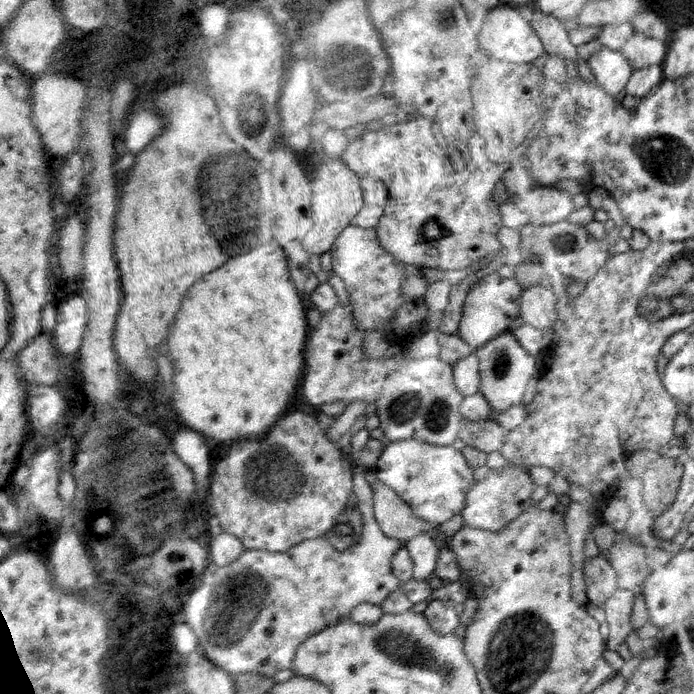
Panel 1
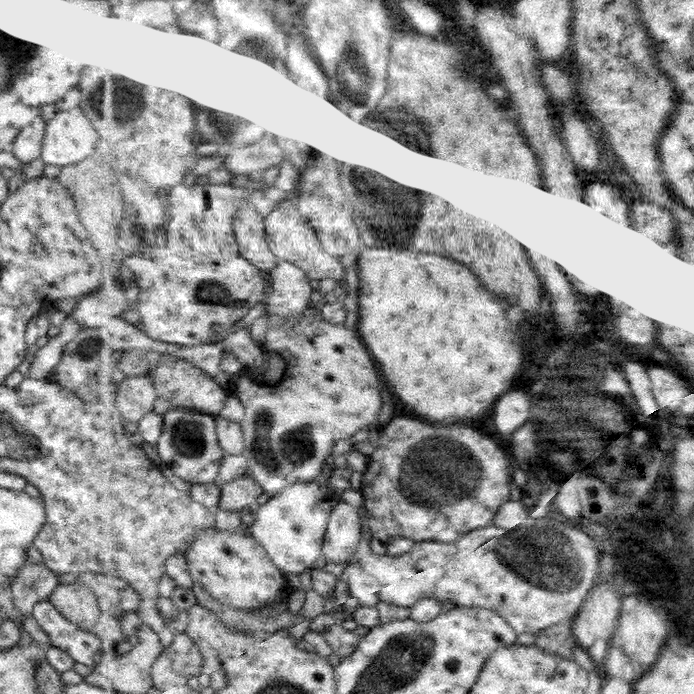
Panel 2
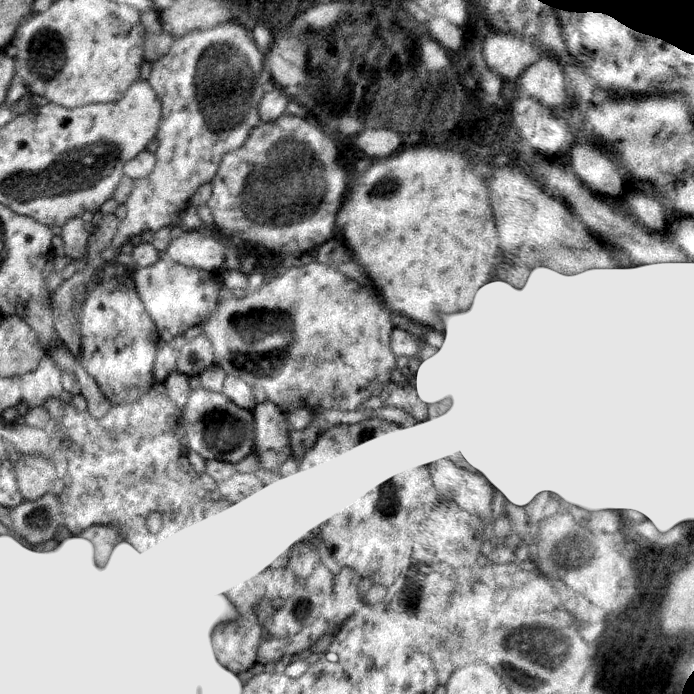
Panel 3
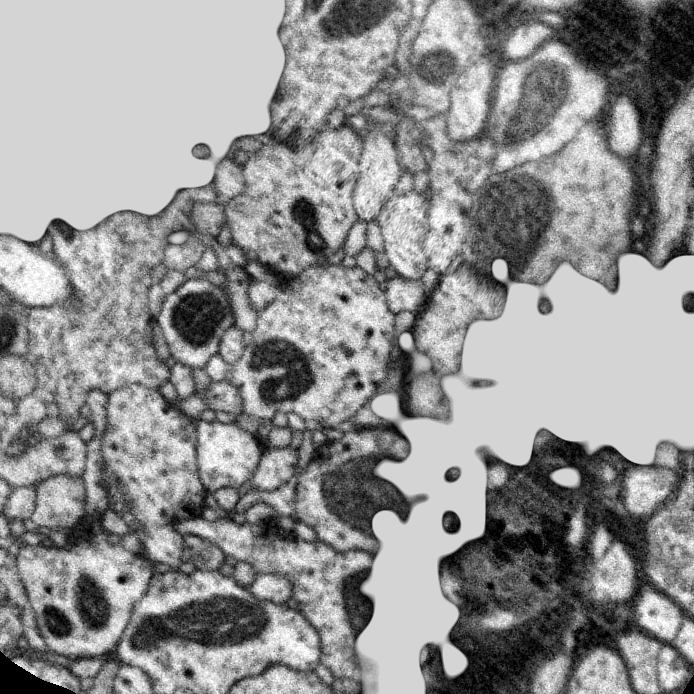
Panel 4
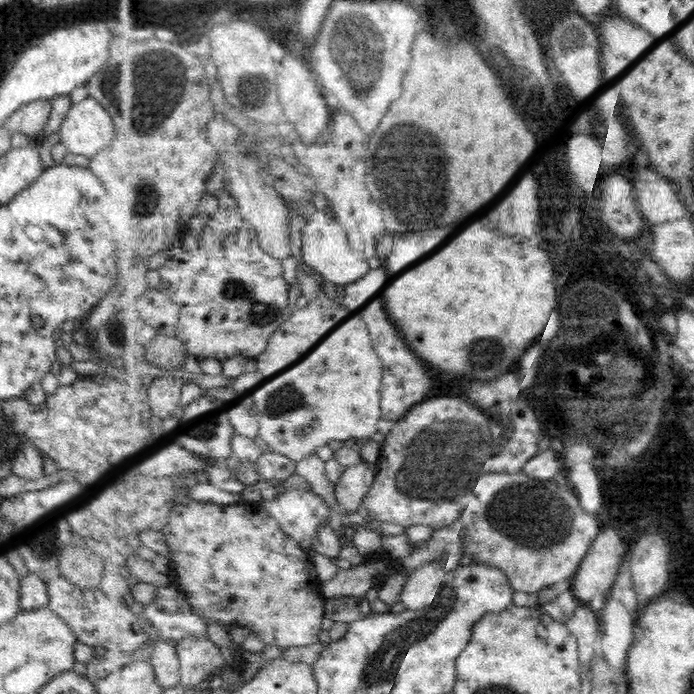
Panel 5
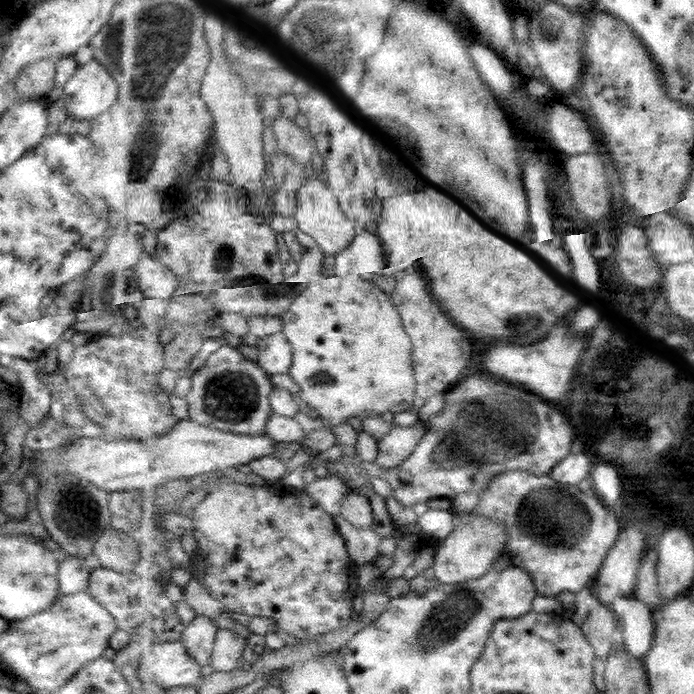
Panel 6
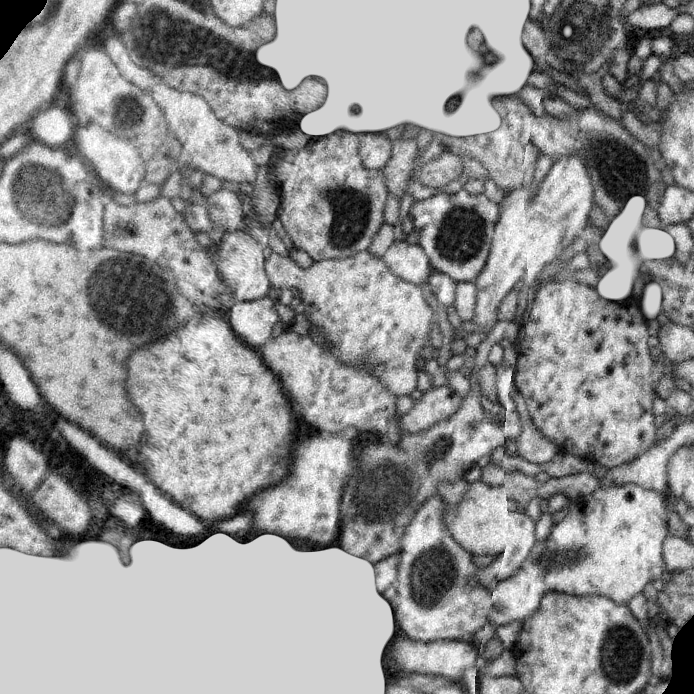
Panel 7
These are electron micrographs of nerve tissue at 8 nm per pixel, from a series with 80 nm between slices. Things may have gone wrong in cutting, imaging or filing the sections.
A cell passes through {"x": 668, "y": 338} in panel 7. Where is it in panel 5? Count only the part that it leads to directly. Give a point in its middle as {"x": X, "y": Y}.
{"x": 166, "y": 663}

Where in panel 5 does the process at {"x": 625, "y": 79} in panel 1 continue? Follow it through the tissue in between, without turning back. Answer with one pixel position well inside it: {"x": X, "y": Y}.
{"x": 16, "y": 169}

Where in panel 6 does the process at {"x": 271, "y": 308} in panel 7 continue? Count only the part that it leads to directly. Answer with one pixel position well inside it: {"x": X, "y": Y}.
{"x": 364, "y": 260}

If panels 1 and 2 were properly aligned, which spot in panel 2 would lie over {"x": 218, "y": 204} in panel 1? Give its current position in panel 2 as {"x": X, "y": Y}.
{"x": 401, "y": 191}

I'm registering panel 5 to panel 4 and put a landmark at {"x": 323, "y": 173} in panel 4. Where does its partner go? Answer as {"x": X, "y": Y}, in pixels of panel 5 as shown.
{"x": 226, "y": 247}

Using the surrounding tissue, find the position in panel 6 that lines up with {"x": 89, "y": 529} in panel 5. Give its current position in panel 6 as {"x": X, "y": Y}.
{"x": 127, "y": 521}

